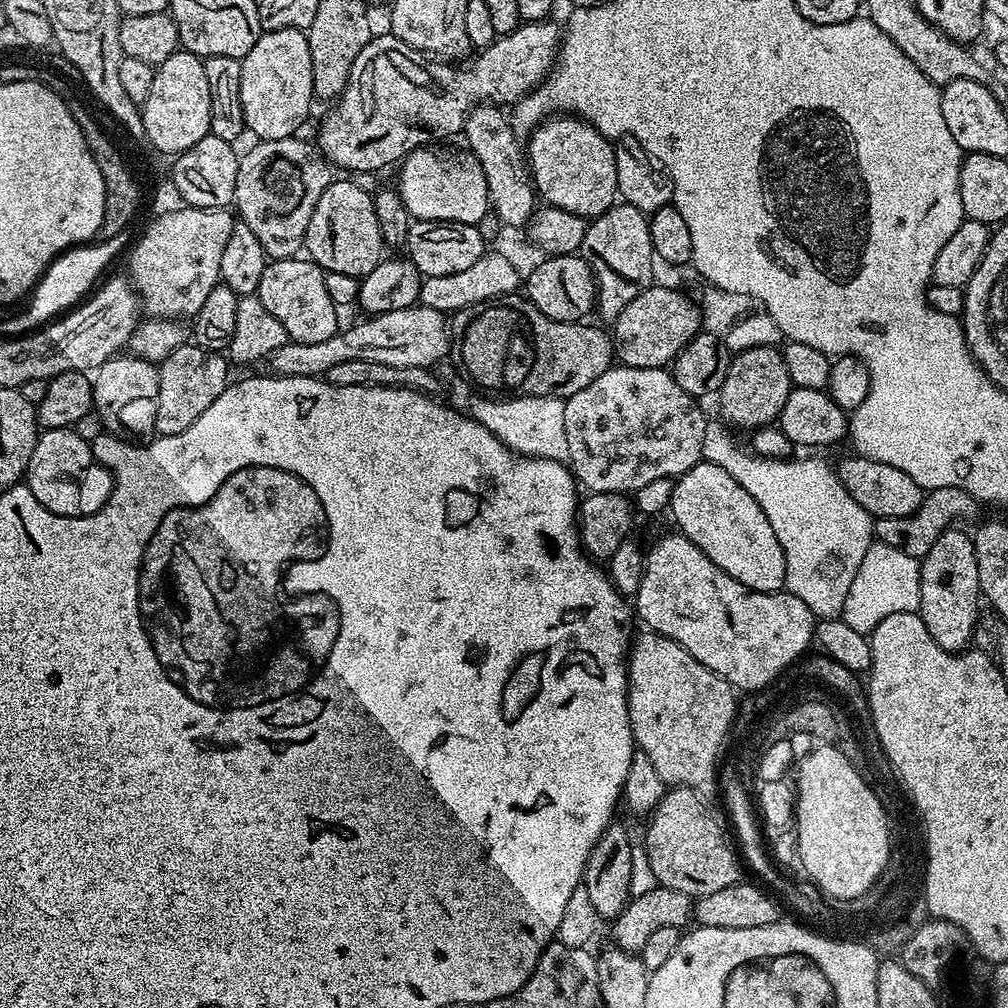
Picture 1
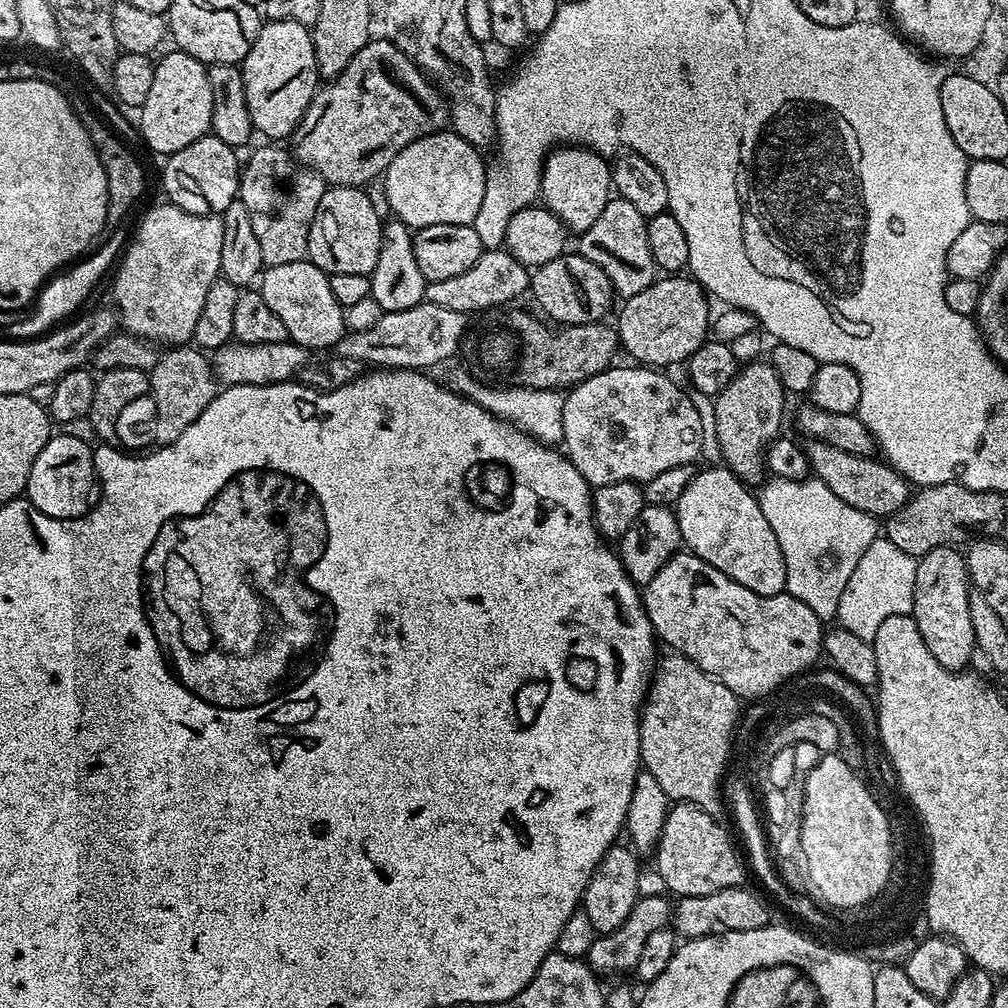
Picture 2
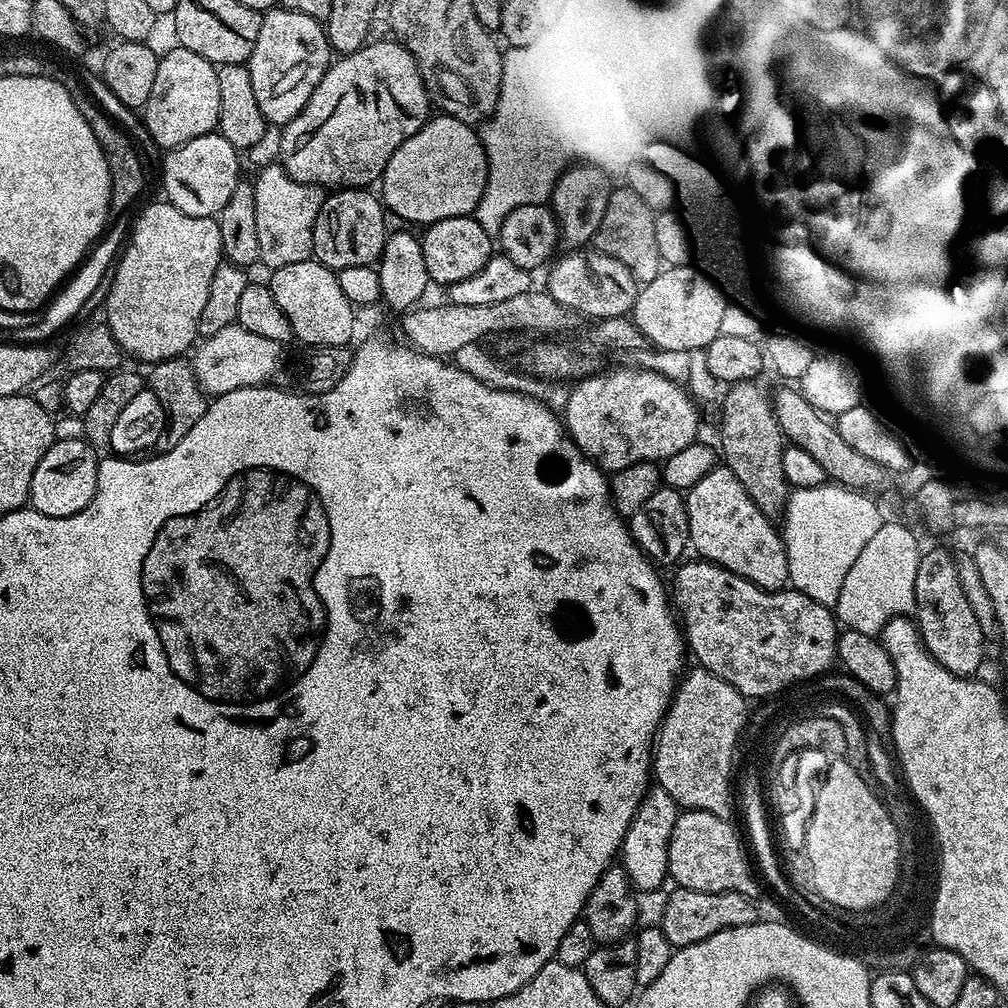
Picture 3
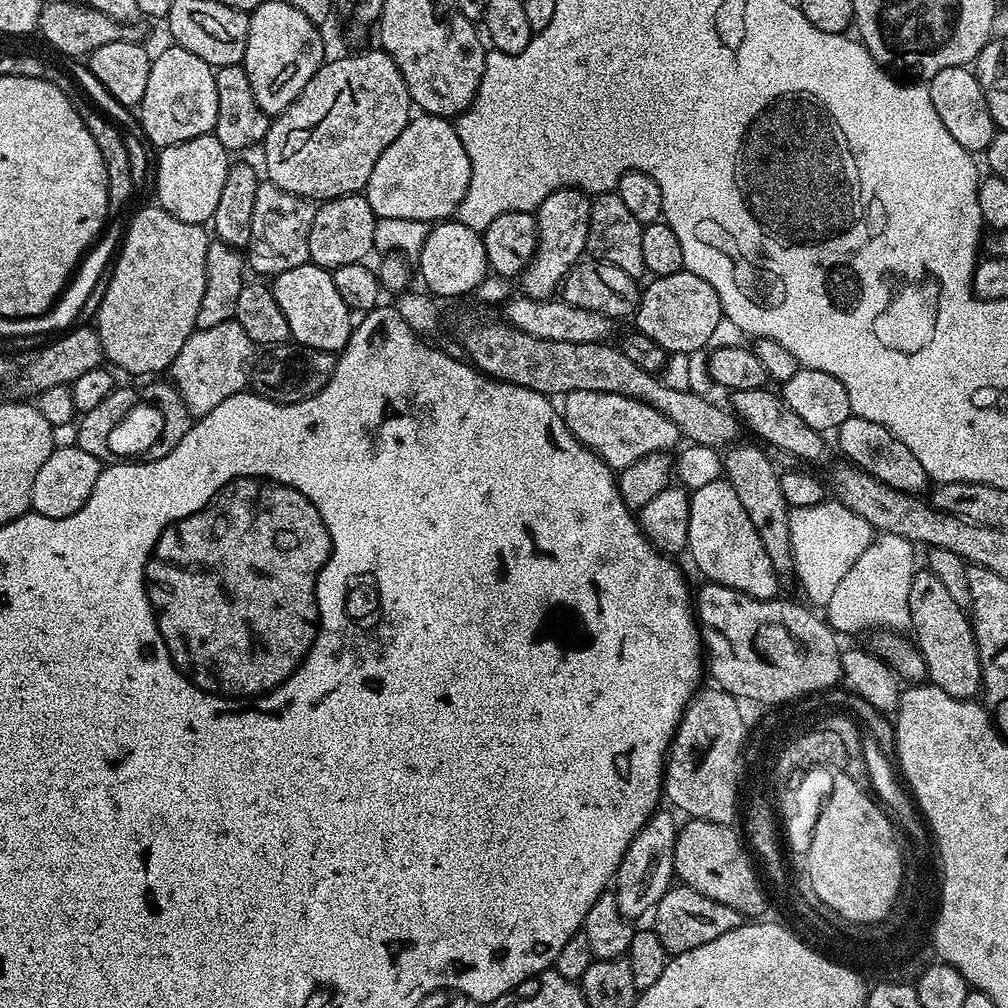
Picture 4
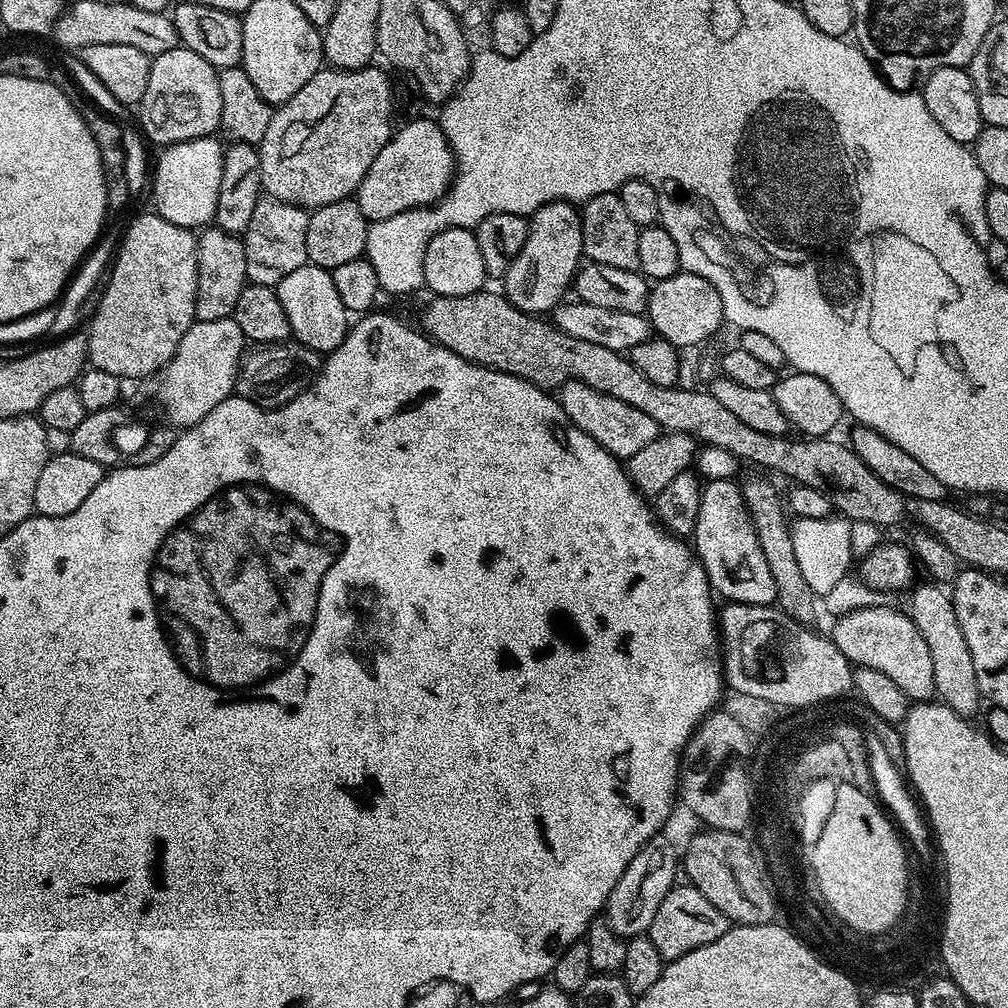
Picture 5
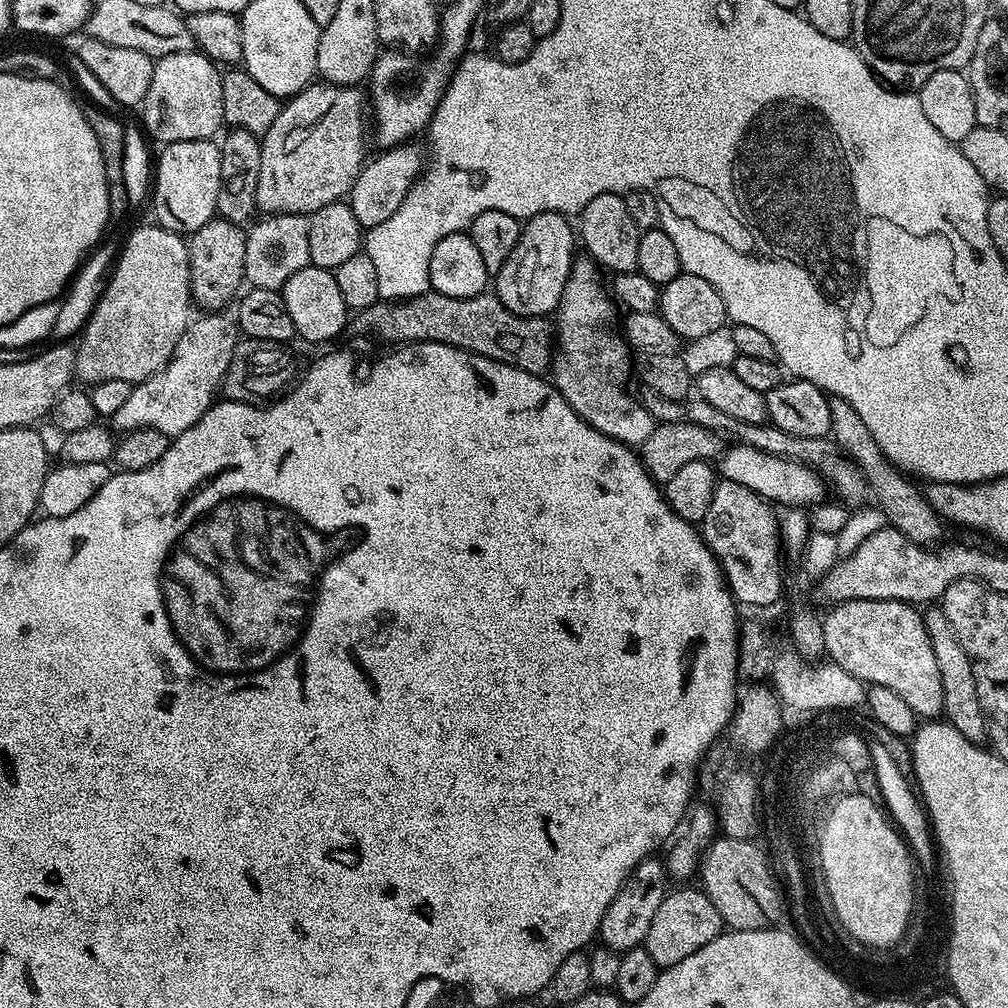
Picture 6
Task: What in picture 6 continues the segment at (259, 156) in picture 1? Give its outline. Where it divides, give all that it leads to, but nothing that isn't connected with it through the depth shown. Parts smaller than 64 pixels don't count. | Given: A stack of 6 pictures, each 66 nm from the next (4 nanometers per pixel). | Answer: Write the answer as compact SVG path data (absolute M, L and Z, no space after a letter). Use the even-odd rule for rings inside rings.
M268 214L260 219L264 220L258 221L257 219L247 229L244 278L251 287L280 290L291 276L298 274L298 270L309 267L310 226L308 217L294 214Z

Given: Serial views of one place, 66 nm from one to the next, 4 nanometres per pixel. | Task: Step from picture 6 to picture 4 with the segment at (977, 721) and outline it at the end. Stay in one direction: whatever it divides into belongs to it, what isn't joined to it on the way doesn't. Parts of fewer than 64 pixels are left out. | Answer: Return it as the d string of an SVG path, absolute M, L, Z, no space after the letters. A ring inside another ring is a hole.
M917 571L910 586L911 635L928 667L927 679L959 700L975 697L981 691L980 659L969 613L950 598L938 575Z

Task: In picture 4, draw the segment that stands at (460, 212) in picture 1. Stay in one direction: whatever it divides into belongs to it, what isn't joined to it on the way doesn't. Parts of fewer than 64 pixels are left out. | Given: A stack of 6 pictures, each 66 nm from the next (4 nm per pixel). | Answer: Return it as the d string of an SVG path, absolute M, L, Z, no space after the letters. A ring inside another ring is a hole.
M416 114L409 119L408 124L382 150L382 158L374 162L374 170L370 170L368 185L364 187L363 197L368 201L370 210L381 220L398 218L399 220L422 220L425 222L439 222L447 220L460 203L465 203L472 187L472 160L466 154L466 146L456 133L456 125L451 119L442 116Z

